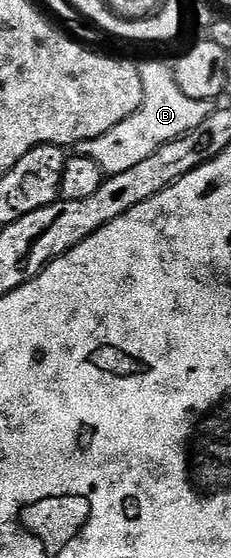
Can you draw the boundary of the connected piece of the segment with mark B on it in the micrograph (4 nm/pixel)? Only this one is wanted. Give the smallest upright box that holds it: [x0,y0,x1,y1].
[74,60,213,177]

